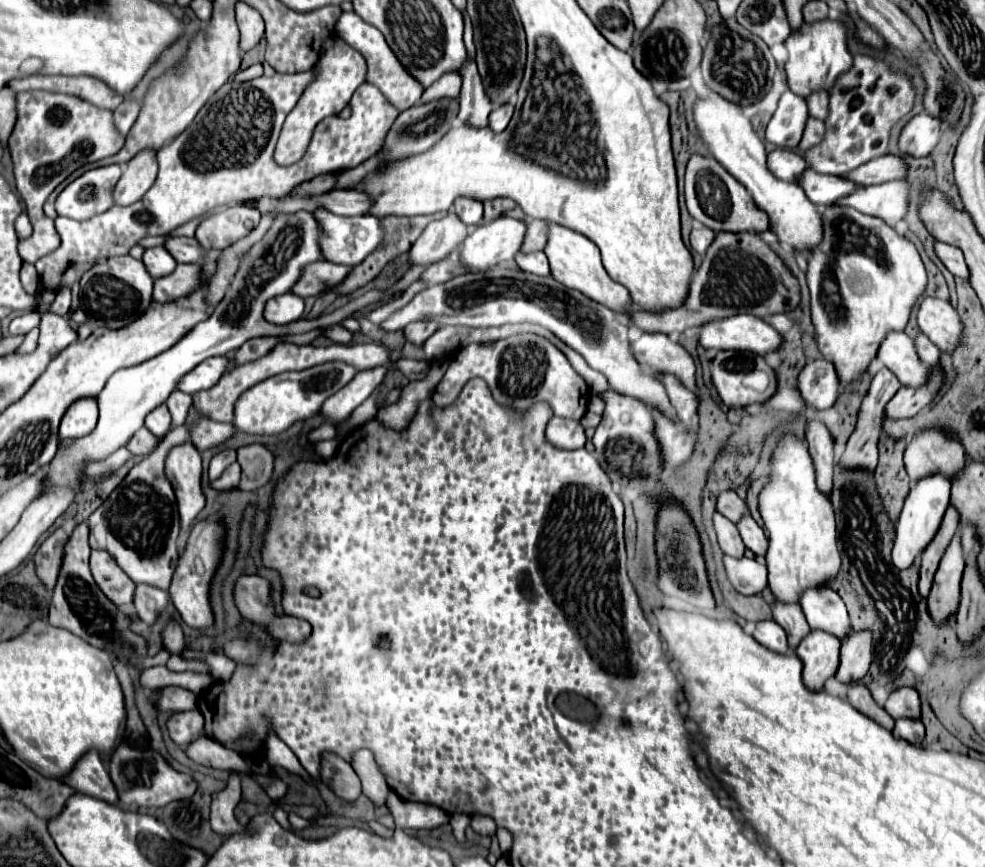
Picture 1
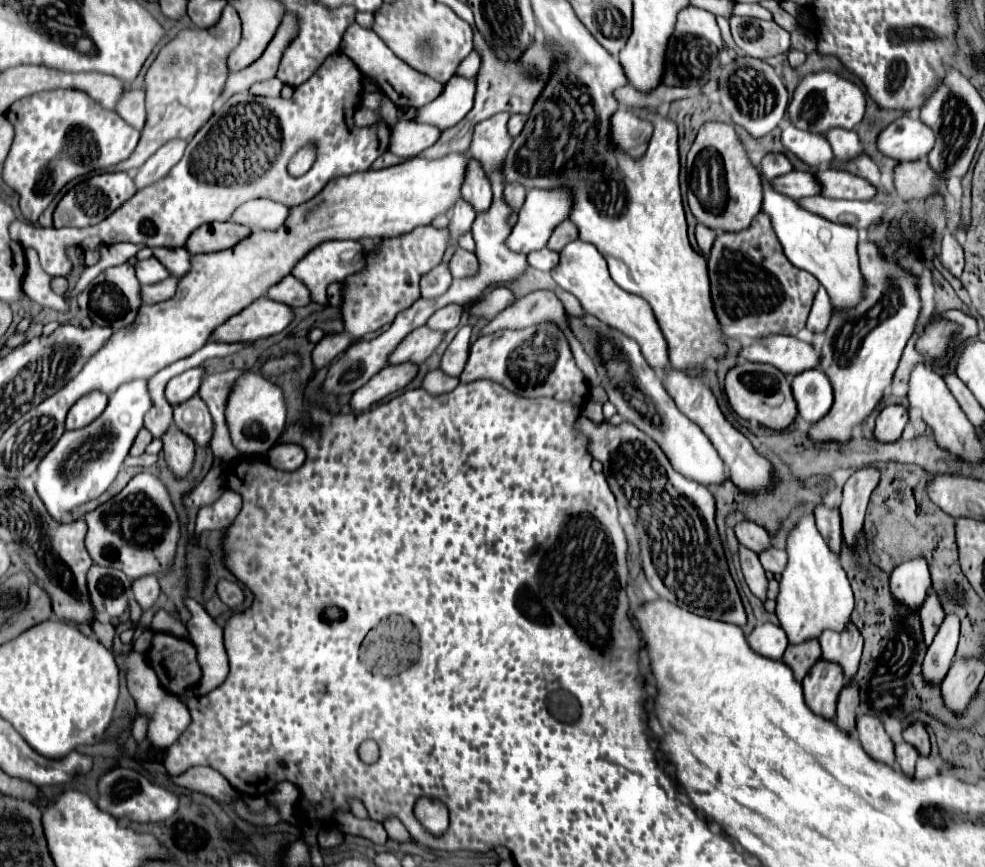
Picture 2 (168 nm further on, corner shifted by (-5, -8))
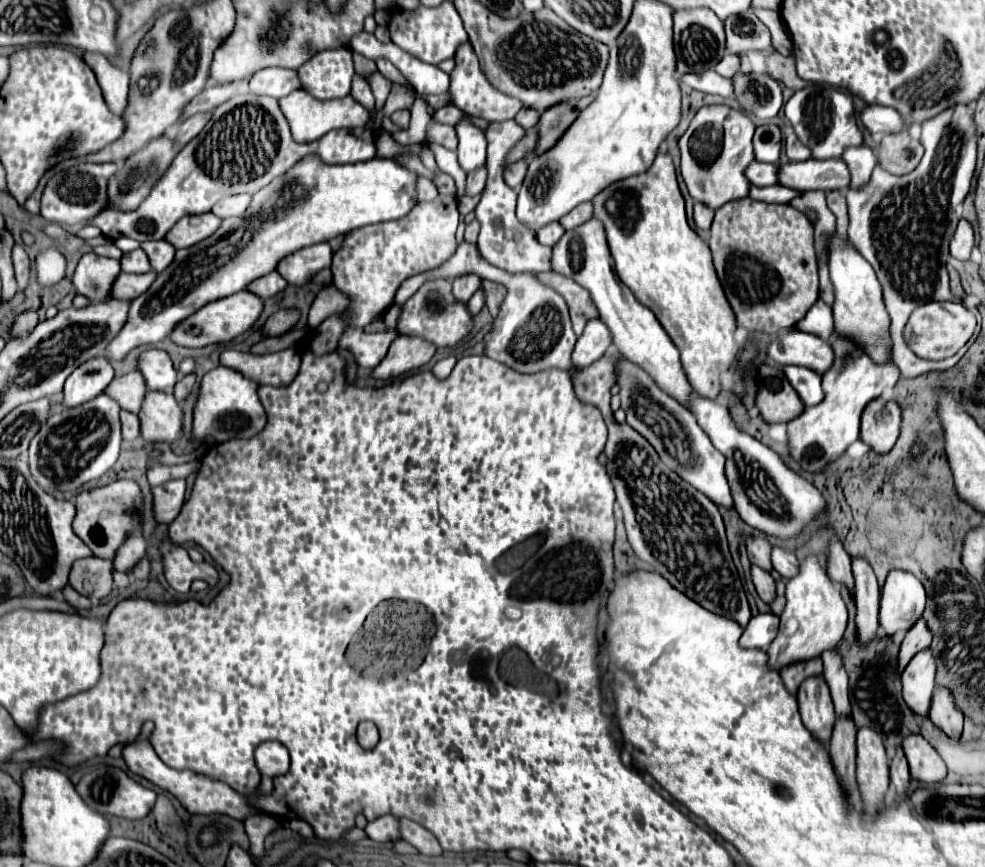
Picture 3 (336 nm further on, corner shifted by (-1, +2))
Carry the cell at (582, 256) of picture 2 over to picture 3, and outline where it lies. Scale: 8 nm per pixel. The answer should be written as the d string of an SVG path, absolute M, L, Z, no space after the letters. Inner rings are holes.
M588 220L582 226L568 230L560 238L560 242L552 248L552 270L562 276L574 278L574 282L578 282L580 286L584 286L590 292L590 298L600 314L600 320L608 326L614 346L618 348L618 352L624 354L624 358L628 358L630 362L636 362L638 366L648 370L648 374L654 378L654 382L664 392L672 394L672 398L676 398L680 404L688 402L688 394L690 394L692 386L688 384L686 374L682 370L678 348L672 344L672 340L668 338L666 330L656 320L652 310L648 306L644 306L632 294L632 290L628 290L614 274L610 250L606 246L606 238L604 238L604 228L598 220Z

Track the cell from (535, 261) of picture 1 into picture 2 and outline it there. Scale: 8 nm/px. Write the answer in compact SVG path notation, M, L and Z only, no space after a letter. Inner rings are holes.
M542 248L542 250L530 252L530 254L528 254L528 262L530 262L532 268L538 268L538 270L544 270L544 272L550 272L550 270L558 264L558 254L556 254L554 250Z

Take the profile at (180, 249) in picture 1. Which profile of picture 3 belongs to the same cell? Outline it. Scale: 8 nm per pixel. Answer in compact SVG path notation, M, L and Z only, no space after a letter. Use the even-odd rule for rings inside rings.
M166 240L142 242L142 250L148 254L150 264L156 272L164 272L168 264L174 260L174 252L176 252L176 248L172 248L172 244Z

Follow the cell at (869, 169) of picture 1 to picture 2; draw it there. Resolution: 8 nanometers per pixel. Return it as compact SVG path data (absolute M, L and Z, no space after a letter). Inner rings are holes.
M826 168L826 170L818 170L814 176L820 182L820 196L824 198L872 200L876 196L876 188L868 184L868 180L854 176L848 170Z

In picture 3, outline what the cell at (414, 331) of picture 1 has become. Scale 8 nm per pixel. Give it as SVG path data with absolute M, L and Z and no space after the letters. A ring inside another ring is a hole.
M464 274L464 276L458 276L452 284L452 294L458 302L468 302L470 296L480 288L480 276L476 274Z

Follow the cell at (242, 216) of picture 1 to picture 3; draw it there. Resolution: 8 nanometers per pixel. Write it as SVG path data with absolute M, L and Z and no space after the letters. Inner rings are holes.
M212 212L198 214L198 216L186 216L172 228L172 232L166 234L166 240L174 248L190 248L196 242L208 238L212 232L216 232L220 228L220 222L222 220L214 216Z

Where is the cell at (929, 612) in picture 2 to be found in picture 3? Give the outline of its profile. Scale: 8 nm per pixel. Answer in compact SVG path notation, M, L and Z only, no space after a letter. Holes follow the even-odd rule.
M920 618L906 634L902 646L900 646L900 654L898 654L898 668L904 670L906 664L912 660L912 656L916 652L920 652L924 646L928 646L932 642L932 632L928 632L928 626L924 622L924 618Z

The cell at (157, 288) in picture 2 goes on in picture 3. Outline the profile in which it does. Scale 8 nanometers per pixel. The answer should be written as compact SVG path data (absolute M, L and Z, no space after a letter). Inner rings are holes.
M150 270L146 274L120 274L114 282L112 288L112 298L116 300L134 300L136 296L140 296L144 290L148 290L148 286L152 286L152 282L156 280L156 272Z

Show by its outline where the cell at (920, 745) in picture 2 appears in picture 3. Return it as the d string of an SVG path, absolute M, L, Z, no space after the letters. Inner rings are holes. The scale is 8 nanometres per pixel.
M908 734L902 742L910 774L920 782L940 782L946 776L946 766L930 742L920 734Z

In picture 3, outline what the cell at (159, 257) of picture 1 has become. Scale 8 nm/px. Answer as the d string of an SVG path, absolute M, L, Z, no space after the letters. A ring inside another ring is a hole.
M142 248L134 250L134 252L128 252L120 258L120 264L122 264L122 272L134 272L134 274L144 274L148 270L152 270L150 262L148 262L148 256L144 254Z

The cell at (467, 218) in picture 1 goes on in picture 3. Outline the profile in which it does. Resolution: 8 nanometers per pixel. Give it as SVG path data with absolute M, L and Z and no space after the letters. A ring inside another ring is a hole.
M460 122L456 126L458 132L458 164L462 166L464 172L472 172L486 162L486 138L480 128Z

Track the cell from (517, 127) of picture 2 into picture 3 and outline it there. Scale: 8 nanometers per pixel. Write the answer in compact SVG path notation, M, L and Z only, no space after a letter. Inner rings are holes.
M522 108L522 110L516 114L514 122L520 124L524 130L528 130L528 128L532 128L532 126L538 122L538 118L540 118L540 114L538 114L536 110L532 110L532 108Z

